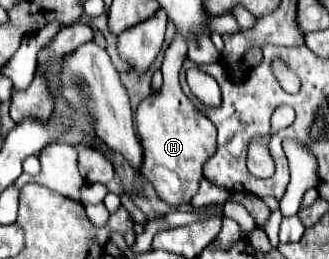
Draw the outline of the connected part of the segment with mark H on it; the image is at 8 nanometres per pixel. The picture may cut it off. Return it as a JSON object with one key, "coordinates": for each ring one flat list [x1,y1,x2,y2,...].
{"coordinates":[[175,34,173,42,165,50,163,60,163,88,157,96,145,98,137,108,137,132,141,136,145,164,143,176,151,182,161,200,171,206,187,204,197,192,197,184,203,178,203,164,215,152,217,130,213,124,193,106,193,102,183,94,179,86,179,70,187,56,187,38]]}

